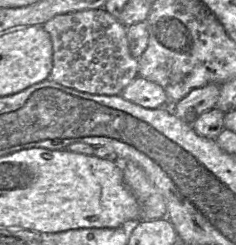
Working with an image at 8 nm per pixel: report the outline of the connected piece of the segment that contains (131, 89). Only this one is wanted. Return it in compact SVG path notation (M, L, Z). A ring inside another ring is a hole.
M139 75L122 90L120 95L125 100L148 109L168 106L164 89Z

